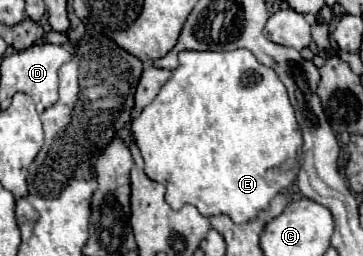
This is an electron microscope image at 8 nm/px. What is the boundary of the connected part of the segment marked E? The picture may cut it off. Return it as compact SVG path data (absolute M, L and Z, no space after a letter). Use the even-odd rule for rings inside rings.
M244 48L232 52L186 50L178 54L178 60L180 66L158 96L130 122L130 138L146 162L144 172L154 182L166 186L166 202L172 210L192 204L206 218L226 214L236 224L250 222L268 210L270 200L288 188L298 174L302 134L286 88L272 68L262 66Z

